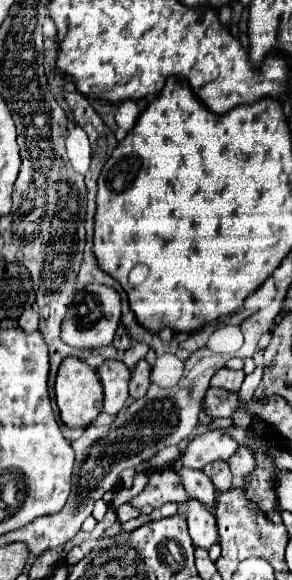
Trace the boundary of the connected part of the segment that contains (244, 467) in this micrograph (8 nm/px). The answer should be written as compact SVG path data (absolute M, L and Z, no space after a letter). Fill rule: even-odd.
M239 447L227 463L235 477L247 477L253 471L253 453L249 453L249 449L245 447Z

